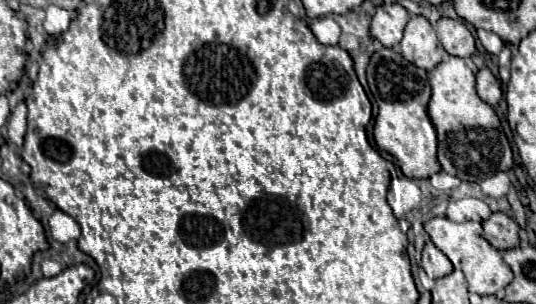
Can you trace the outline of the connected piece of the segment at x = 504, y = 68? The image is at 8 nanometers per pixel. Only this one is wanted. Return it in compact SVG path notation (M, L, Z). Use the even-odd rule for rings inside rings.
M504 46L504 50L502 50L500 56L498 56L498 64L500 64L500 80L502 80L502 82L508 82L508 78L510 78L510 58L512 58L510 48Z

